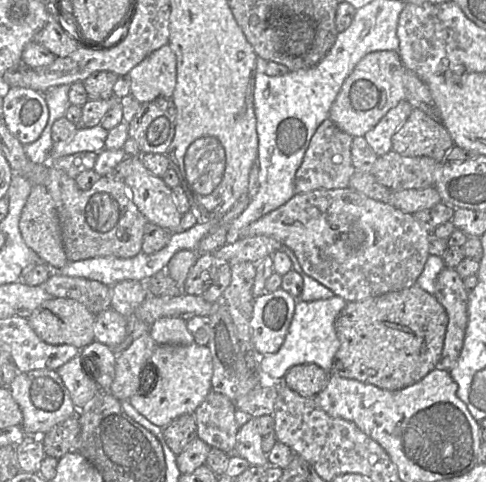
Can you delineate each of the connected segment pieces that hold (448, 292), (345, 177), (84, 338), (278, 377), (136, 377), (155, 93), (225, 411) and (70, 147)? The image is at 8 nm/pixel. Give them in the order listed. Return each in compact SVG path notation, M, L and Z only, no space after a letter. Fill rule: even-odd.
M444 267L435 280L434 295L448 315L438 367L450 370L462 350L468 323L468 291L455 269Z
M331 119L324 120L314 133L302 164L295 173L295 192L348 187L349 180L356 171L351 159L352 140L353 137L340 130Z
M50 298L27 318L31 328L44 342L73 345L83 349L94 339L96 315L73 299Z
M335 295L311 302L297 300L292 322L282 346L276 353L266 354L259 359L259 371L265 381L282 381L288 369L298 364L316 364L331 373L334 355L340 347L334 322L346 303L342 297Z
M147 332L136 338L127 349L118 353L115 364L115 375L110 386L110 393L120 401L128 401L139 391L139 386L144 390L148 387L146 383L141 383L140 377L143 369L151 363L151 356L157 346L155 340Z
M164 45L151 53L127 74L130 92L140 102L151 102L158 97L172 98L177 81L177 59L170 46Z
M211 390L193 413L198 438L210 447L232 454L240 429L235 412L234 401Z
M100 125L92 128L78 128L69 139L53 143L49 162L78 152L99 153L105 149L107 134L108 131Z

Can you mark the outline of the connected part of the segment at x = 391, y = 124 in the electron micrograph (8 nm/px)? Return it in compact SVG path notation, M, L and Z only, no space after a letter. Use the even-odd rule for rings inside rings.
M406 100L399 102L382 117L374 128L363 136L378 157L392 150L392 137L407 120L412 109Z

